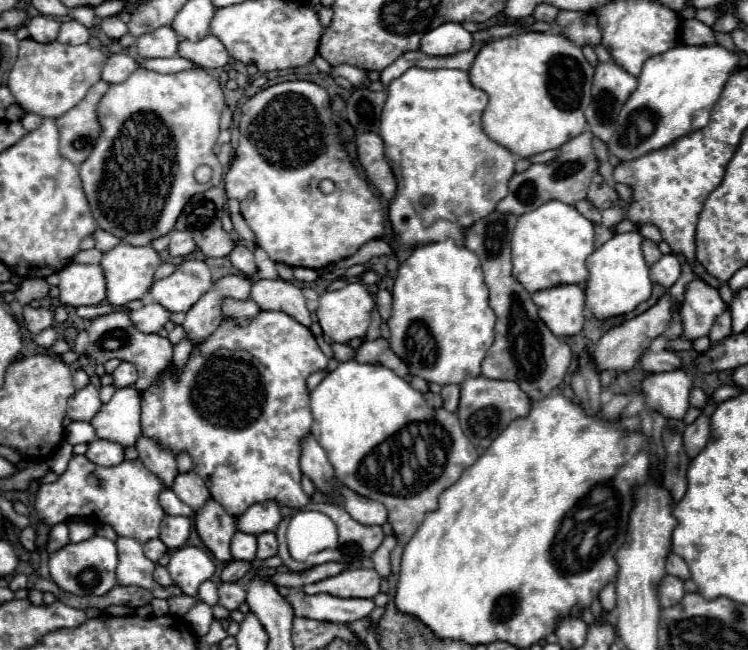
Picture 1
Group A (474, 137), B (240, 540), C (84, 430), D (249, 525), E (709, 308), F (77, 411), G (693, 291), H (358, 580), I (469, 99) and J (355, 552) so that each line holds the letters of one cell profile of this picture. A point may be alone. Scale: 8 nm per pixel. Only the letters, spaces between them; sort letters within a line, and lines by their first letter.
A I
B
C
D
E G
F
H
J

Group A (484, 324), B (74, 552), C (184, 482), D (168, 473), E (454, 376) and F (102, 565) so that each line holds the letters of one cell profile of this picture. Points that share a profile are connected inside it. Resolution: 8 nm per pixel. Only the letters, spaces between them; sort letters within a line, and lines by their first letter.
A E
B F
C
D

